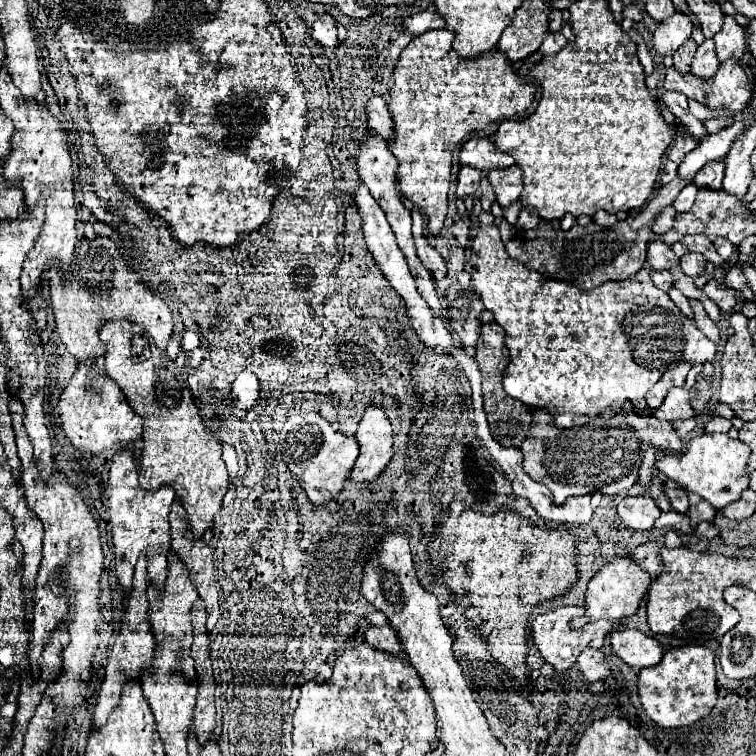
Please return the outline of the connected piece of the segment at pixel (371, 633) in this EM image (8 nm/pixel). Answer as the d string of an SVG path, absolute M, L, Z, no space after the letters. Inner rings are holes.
M371 626L365 632L365 642L387 654L399 656L403 652L403 644L399 642L393 628L389 628L389 626Z

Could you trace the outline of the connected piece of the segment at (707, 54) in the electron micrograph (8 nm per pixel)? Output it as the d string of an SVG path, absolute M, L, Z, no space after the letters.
M705 40L703 44L699 44L693 62L691 62L691 72L695 76L701 78L711 78L719 68L719 60L715 56L715 44L713 40Z

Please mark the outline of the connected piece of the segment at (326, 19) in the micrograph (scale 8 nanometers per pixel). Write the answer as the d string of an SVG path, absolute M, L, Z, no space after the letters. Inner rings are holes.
M329 14L319 16L317 22L313 24L311 38L313 38L319 46L323 46L323 48L327 48L327 50L333 50L333 48L339 44L339 40L337 40L337 22L333 20L333 16L329 16Z

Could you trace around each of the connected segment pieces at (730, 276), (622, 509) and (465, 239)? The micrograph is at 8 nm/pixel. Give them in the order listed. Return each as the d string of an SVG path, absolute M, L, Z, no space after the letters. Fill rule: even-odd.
M739 262L735 264L735 268L731 268L731 270L727 272L725 284L727 284L729 288L735 288L735 290L747 290L747 288L749 288L749 286L747 286L747 280L745 280L745 276L743 276L743 272L741 272L741 264L739 264Z
M649 496L623 498L619 502L619 506L617 506L617 512L623 518L623 522L633 530L649 530L649 528L653 528L653 522L661 514L655 500L649 498Z
M459 220L451 226L451 234L457 238L457 242L465 248L469 246L469 224L465 220Z

